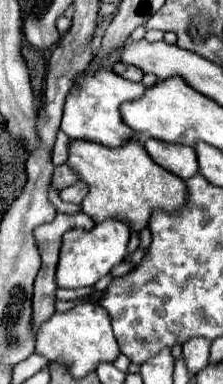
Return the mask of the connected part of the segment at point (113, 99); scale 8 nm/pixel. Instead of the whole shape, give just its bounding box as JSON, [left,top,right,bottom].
[61,69,147,147]

